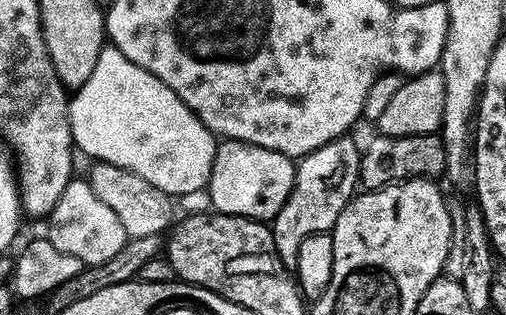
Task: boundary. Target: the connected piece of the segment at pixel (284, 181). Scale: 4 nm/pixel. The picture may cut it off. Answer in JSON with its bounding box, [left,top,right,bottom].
[207,140,296,220]

